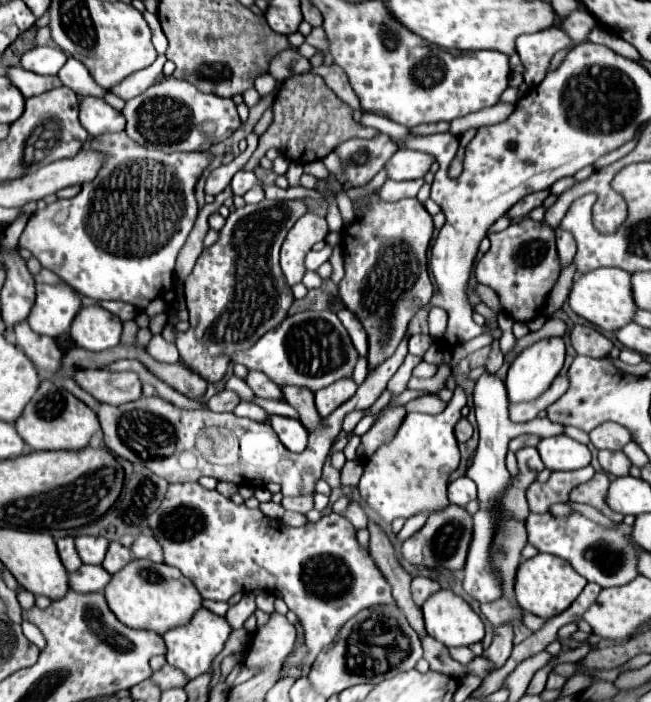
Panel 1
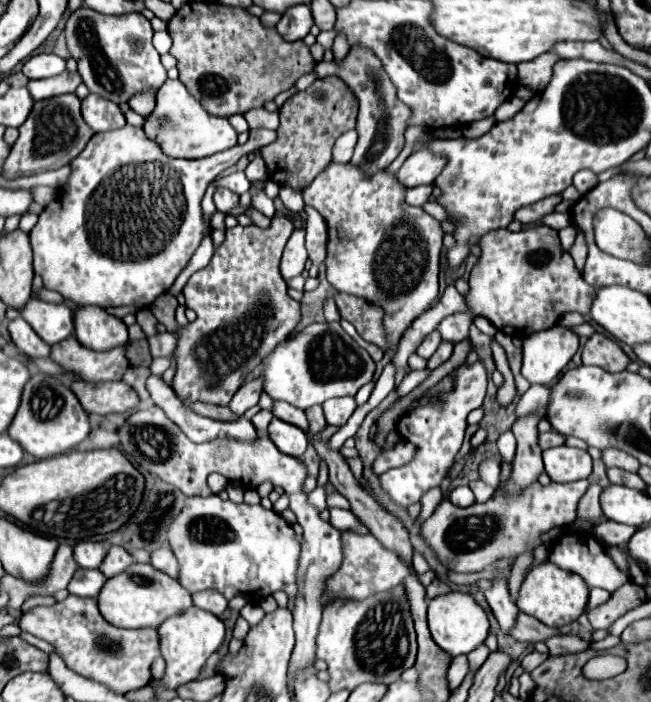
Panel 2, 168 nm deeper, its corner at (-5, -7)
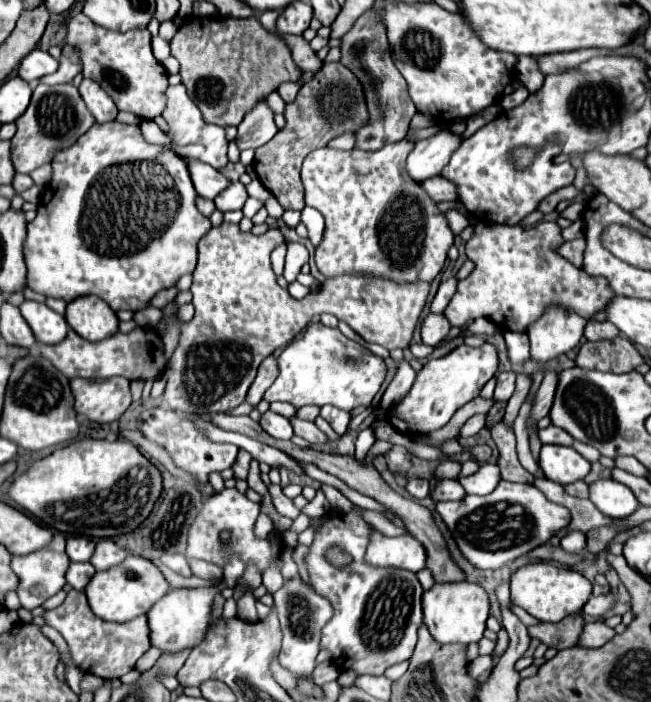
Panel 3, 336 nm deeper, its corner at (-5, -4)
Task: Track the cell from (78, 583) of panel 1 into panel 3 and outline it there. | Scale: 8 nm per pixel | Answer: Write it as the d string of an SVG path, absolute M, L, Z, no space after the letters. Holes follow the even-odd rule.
M72 562L66 572L66 580L74 590L84 590L88 586L92 574L96 574L96 570L92 568L90 562L80 562L80 564Z

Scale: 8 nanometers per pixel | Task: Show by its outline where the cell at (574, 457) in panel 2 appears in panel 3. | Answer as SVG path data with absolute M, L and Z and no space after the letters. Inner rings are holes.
M542 446L538 462L546 478L558 484L572 484L590 472L590 462L570 446Z

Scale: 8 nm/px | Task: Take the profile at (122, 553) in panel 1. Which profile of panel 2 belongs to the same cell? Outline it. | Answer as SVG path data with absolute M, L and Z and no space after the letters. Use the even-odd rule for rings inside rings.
M108 547L106 557L102 561L102 565L98 567L106 577L114 577L118 573L122 573L126 567L130 567L134 563L134 559L130 557L130 553L124 547Z

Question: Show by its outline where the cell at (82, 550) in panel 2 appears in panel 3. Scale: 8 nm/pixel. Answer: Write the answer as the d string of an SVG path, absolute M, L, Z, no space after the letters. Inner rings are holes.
M70 536L70 538L66 540L66 554L68 554L68 558L70 558L72 562L88 562L88 560L92 558L94 546L96 546L94 540Z

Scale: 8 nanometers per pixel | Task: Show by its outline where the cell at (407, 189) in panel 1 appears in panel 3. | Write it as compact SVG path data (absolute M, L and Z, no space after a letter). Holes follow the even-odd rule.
M434 176L434 178L428 178L420 184L424 188L424 192L434 200L434 202L442 202L442 200L456 200L458 194L456 194L456 188L452 182L444 180L442 176Z

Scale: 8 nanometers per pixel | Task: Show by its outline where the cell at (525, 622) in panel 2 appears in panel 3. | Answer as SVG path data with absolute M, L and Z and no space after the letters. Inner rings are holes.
M570 614L568 618L556 622L556 624L536 624L528 628L528 634L532 638L538 638L540 642L544 642L550 648L556 650L564 650L564 648L572 648L578 642L578 636L584 628L584 620L580 614Z

